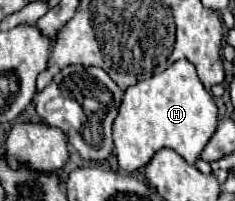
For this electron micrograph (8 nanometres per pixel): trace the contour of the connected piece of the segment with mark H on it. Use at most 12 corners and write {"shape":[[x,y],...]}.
{"shape":[[178,60],[124,92],[114,152],[126,172],[162,148],[194,164],[218,108]]}

